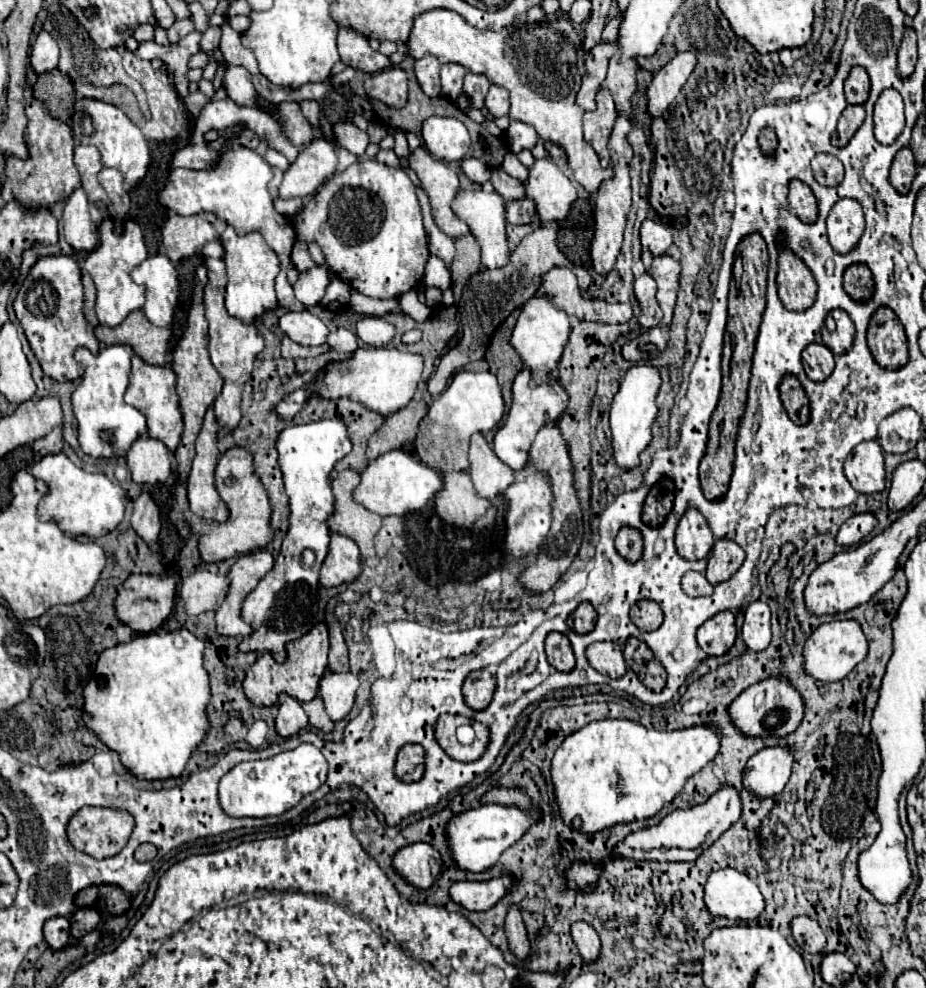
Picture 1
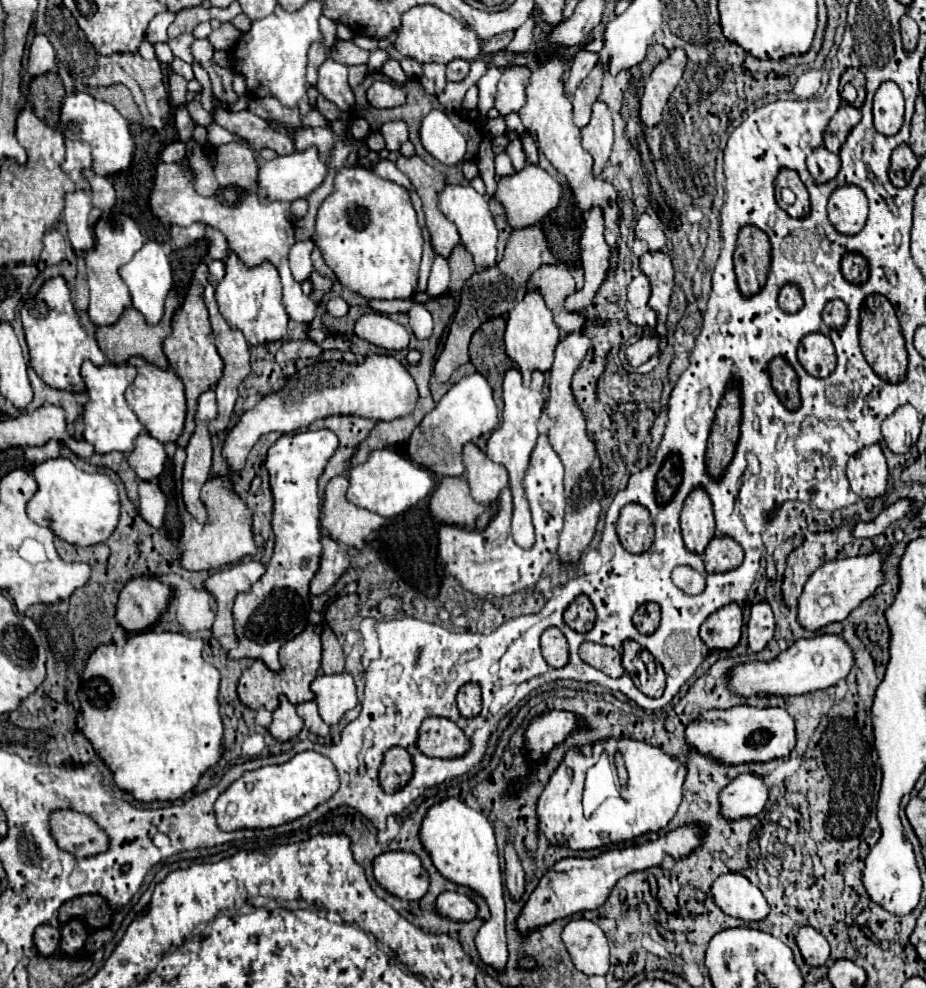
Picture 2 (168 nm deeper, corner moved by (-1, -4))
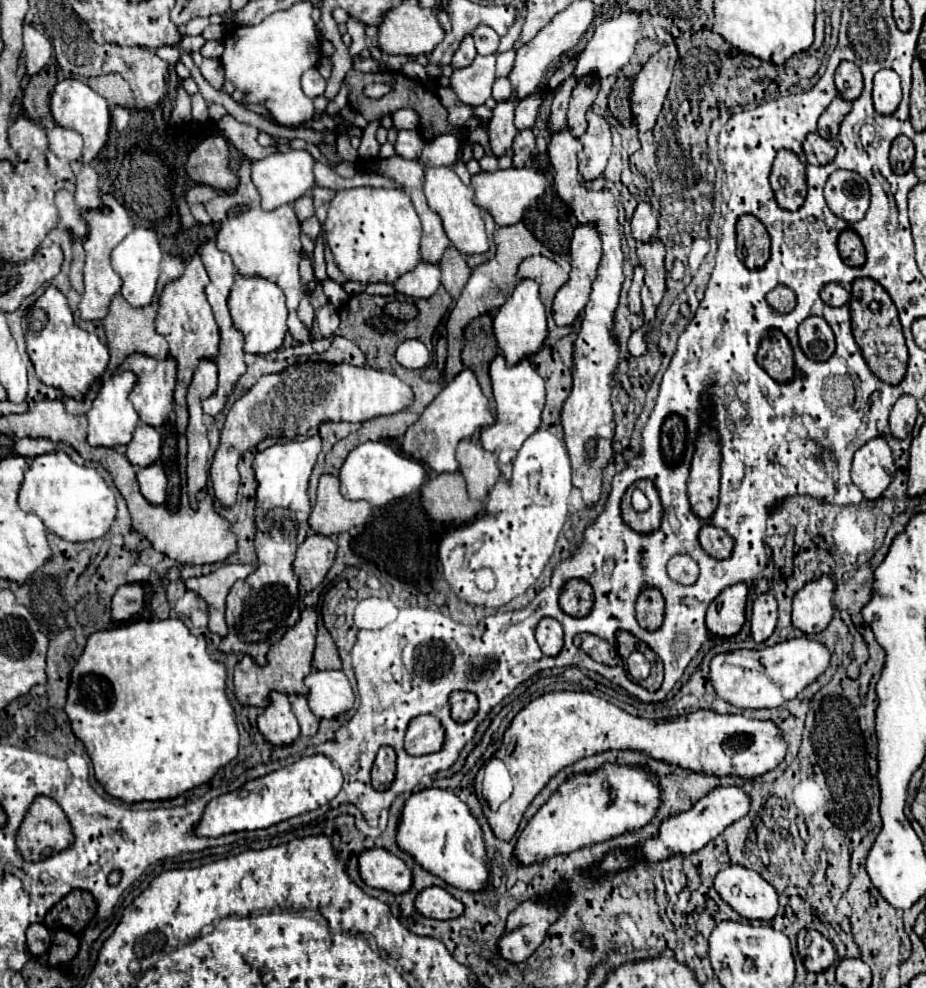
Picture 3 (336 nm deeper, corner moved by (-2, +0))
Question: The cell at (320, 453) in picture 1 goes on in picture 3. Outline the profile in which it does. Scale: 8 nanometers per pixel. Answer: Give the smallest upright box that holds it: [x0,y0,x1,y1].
[221,438,321,666]

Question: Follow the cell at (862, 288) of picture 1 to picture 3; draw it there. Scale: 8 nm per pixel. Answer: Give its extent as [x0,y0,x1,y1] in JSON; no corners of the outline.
[839,230,865,268]

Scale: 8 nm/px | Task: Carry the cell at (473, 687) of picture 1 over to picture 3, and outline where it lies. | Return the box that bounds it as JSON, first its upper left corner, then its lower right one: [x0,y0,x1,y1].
[451,692,477,722]

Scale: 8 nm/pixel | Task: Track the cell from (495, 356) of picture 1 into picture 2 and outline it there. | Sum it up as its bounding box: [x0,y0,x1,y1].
[470,318,512,408]

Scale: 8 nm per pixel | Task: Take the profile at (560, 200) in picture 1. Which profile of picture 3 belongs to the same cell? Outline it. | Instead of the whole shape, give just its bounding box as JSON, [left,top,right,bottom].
[471,168,547,226]

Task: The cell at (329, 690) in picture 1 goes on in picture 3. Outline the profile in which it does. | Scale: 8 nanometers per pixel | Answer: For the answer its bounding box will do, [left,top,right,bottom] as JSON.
[305,670,355,718]

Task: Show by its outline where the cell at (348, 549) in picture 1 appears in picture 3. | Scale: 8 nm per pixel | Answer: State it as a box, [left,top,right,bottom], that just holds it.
[295,532,337,594]

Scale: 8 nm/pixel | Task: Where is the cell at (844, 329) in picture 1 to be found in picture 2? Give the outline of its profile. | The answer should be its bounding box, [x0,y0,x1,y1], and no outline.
[822,300,848,328]

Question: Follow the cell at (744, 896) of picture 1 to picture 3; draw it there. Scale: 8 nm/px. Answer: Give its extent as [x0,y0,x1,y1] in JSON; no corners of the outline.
[715,866,777,920]

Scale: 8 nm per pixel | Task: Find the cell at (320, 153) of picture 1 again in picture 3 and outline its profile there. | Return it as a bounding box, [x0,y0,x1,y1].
[253,150,315,210]

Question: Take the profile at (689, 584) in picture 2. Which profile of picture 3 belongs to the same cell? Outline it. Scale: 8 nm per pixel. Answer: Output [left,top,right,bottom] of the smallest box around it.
[667,554,699,584]

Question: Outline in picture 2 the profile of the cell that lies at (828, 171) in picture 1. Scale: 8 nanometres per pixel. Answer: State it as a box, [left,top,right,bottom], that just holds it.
[806,146,840,182]

